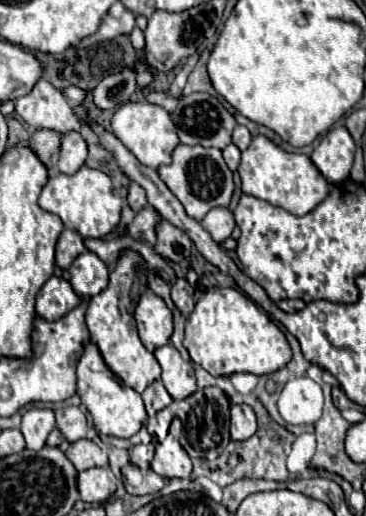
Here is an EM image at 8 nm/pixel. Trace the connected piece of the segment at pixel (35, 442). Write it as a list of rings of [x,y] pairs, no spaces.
[[[31,408],[23,414],[21,432],[29,450],[41,450],[49,432],[55,428],[55,414],[49,408]]]

